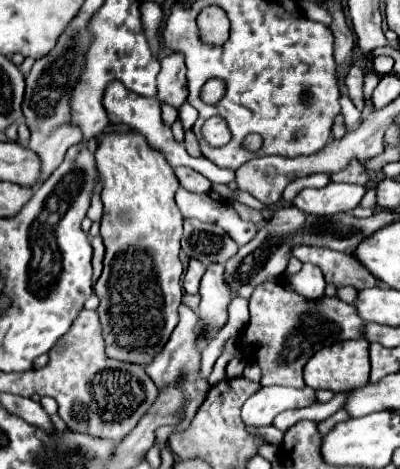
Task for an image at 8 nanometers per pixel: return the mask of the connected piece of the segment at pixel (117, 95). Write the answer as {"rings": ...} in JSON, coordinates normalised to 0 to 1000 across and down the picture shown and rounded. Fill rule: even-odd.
{"rings":[[[275,173],[275,181],[270,181],[265,194],[260,194],[255,224],[260,224],[265,241],[270,241],[270,258],[275,258],[275,262],[310,262],[310,267],[320,267],[320,271],[350,279],[350,284],[370,296],[370,305],[375,305],[390,322],[400,322],[400,326],[410,330],[410,339],[425,348],[430,360],[445,356],[445,352],[460,352],[460,356],[480,356],[485,365],[505,369],[505,373],[520,377],[530,390],[575,390],[575,386],[585,386],[585,365],[550,360],[550,356],[540,356],[540,352],[533,350],[530,343],[520,343],[520,339],[500,343],[500,339],[485,339],[485,335],[475,335],[475,330],[465,326],[460,309],[435,296],[425,271],[405,258],[405,249],[400,249],[400,220],[395,220],[390,211],[370,211],[370,207],[340,203],[340,198],[320,194],[300,173]]]}

